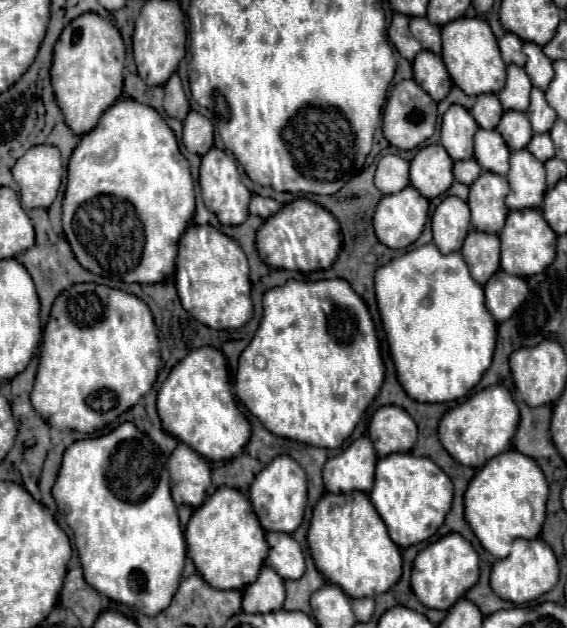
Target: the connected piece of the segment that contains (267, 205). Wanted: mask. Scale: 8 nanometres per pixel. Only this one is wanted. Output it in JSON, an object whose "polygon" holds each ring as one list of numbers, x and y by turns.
{"polygon":[[253,195,251,197,251,215,259,215,261,219,267,219,271,215,275,215,277,211,281,209,281,205,273,199,267,199,267,197,261,197,261,195]]}

